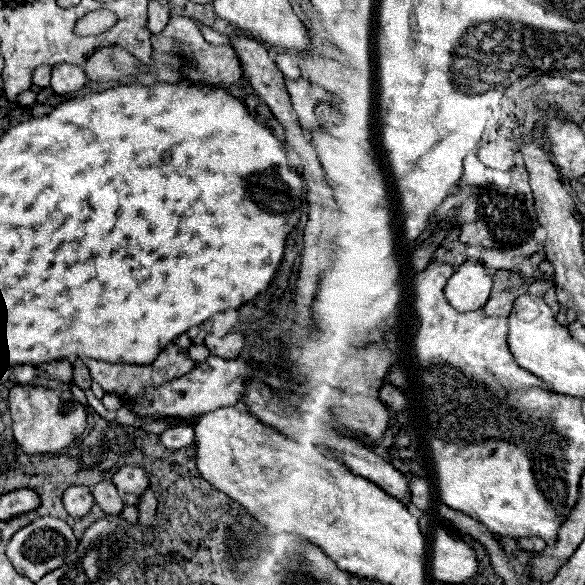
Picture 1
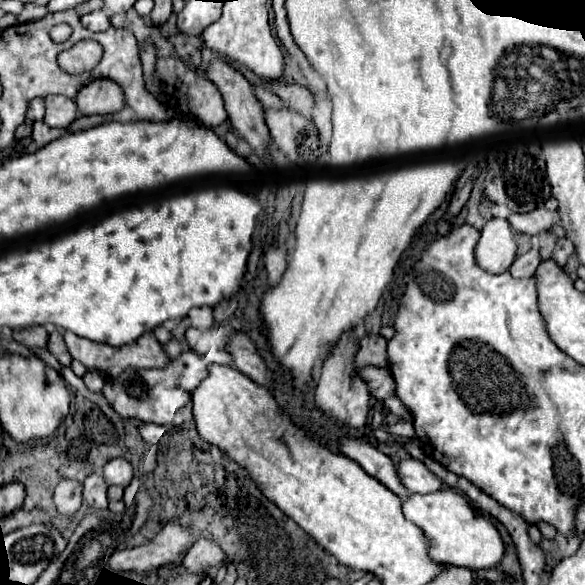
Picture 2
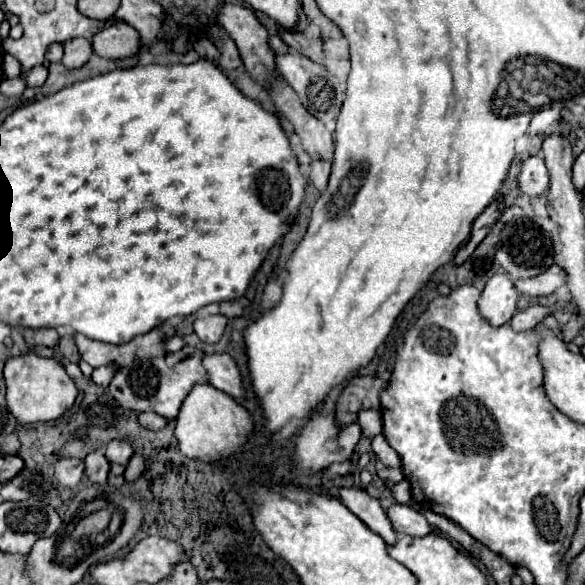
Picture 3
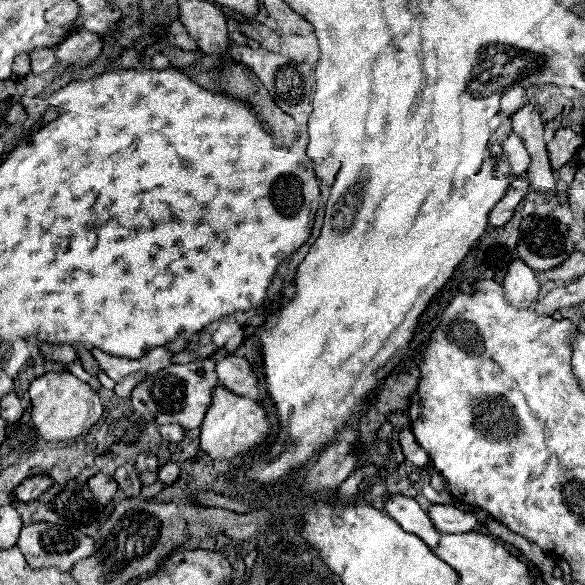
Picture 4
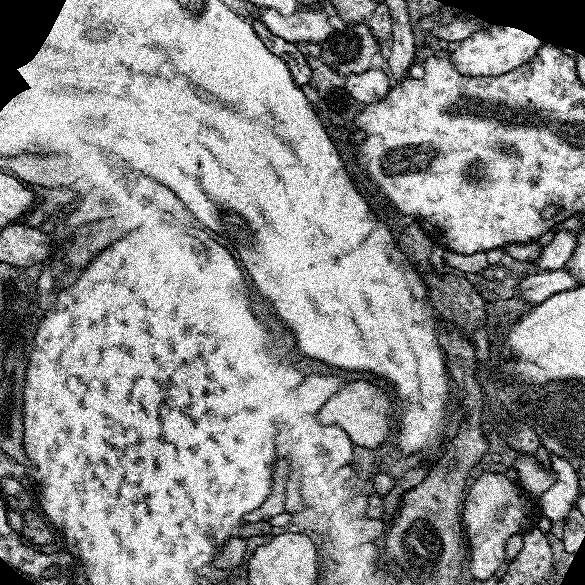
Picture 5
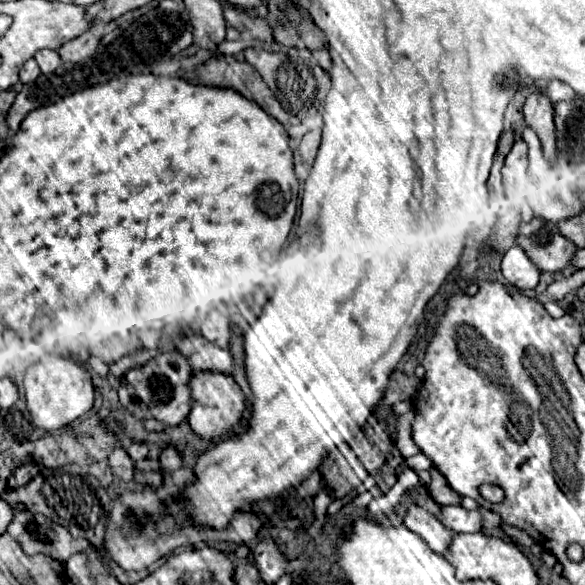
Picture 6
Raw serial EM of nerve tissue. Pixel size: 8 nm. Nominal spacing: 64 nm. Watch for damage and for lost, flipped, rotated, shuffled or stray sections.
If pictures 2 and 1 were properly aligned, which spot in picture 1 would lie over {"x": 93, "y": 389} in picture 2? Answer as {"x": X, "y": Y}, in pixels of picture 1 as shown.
{"x": 110, "y": 406}

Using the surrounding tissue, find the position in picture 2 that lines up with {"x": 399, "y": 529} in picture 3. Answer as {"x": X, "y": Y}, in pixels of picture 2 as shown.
{"x": 419, "y": 491}

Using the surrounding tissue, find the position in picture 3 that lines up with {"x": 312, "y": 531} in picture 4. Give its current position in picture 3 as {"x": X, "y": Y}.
{"x": 279, "y": 528}

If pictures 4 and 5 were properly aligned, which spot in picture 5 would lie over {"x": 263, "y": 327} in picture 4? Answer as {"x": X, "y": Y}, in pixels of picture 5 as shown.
{"x": 294, "y": 342}

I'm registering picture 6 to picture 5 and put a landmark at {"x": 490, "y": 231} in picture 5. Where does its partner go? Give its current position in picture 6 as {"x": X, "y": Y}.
{"x": 441, "y": 447}

